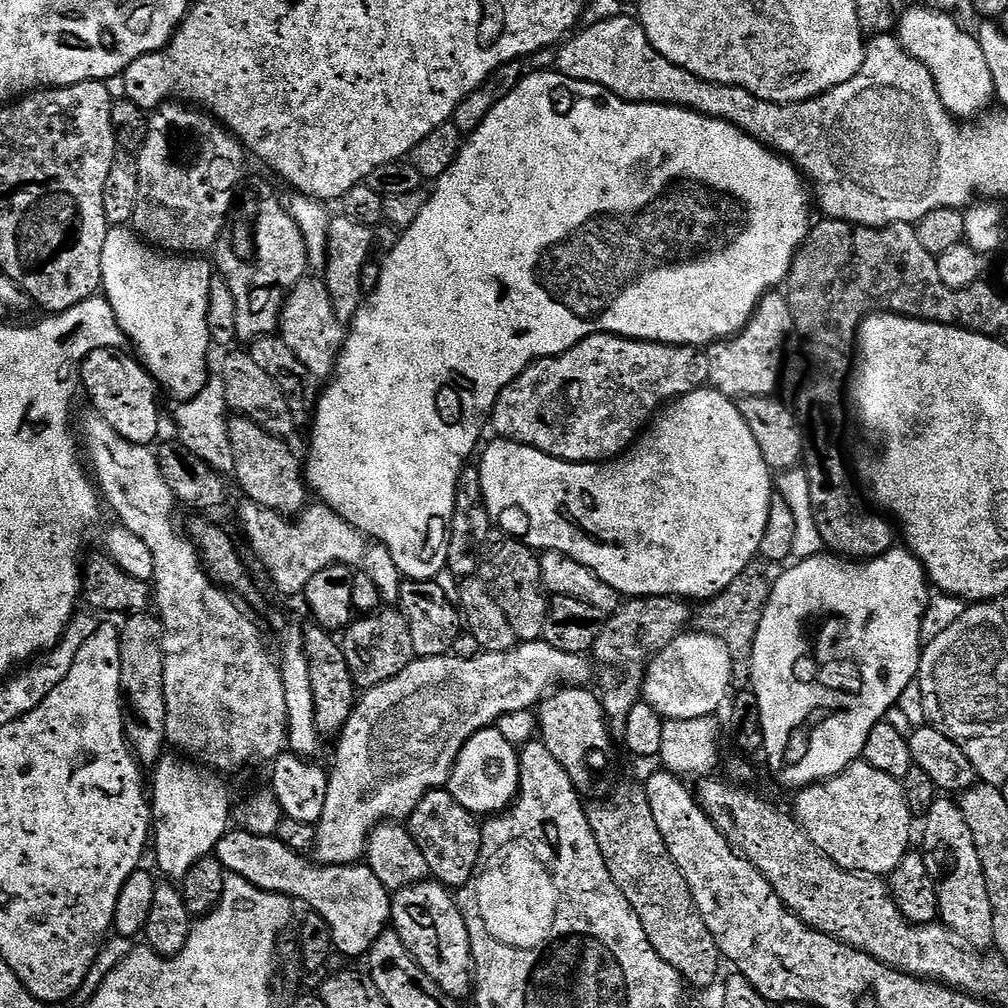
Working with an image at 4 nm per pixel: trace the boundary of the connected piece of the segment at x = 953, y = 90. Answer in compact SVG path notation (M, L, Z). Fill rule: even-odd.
M927 6L912 8L909 12L901 11L898 16L898 39L905 52L930 70L946 111L954 118L976 118L985 111L983 108L988 103L993 103L996 87L990 78L990 66L986 66L986 54L982 54L979 39L960 28L956 18Z

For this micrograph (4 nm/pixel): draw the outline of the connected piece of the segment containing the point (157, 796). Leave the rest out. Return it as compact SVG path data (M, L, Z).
M165 754L155 765L154 772L156 777L150 786L152 851L156 854L159 870L174 879L171 881L180 882L194 862L211 855L217 842L229 831L232 801L223 785L225 777L191 759Z

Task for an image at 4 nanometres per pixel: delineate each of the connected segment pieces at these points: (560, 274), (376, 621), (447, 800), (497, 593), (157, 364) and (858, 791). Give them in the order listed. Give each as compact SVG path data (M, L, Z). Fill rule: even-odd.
M549 70L549 72L532 72L532 73L530 73L530 74L529 74L529 76L528 76L528 77L526 77L526 78L525 78L525 80L520 80L520 79L517 79L517 80L516 80L516 81L515 81L515 83L513 83L513 85L512 85L512 88L511 88L511 89L510 89L510 91L508 91L508 93L507 93L507 94L506 94L506 95L504 95L504 96L503 96L503 98L502 98L502 99L501 99L501 100L499 100L499 101L498 101L498 103L497 103L497 104L496 104L496 105L495 105L495 106L494 106L494 110L490 110L490 114L489 114L489 115L488 115L488 117L487 117L487 118L486 118L486 122L482 122L482 126L478 126L478 130L477 130L477 131L476 131L476 132L474 132L474 133L471 133L471 135L469 135L469 136L468 136L468 137L467 137L467 140L466 140L466 143L465 143L465 144L464 144L464 145L463 145L463 147L461 147L461 150L460 150L460 153L459 153L459 154L458 154L458 158L457 158L457 159L456 159L456 161L454 161L454 163L452 163L452 165L451 165L451 166L450 166L450 170L446 170L446 174L442 174L442 175L441 175L441 176L440 176L440 178L439 178L439 180L437 180L437 181L435 181L435 184L434 184L434 187L433 187L433 188L436 188L436 189L434 189L434 190L433 190L433 192L430 192L430 195L429 195L429 196L428 196L428 201L427 201L427 202L426 202L426 206L422 206L422 214L418 214L418 218L414 218L414 222L413 222L413 223L412 223L412 224L411 224L411 225L410 225L410 226L409 226L409 228L406 228L406 229L403 229L403 231L401 231L401 232L400 232L400 233L399 233L399 236L400 236L400 241L398 241L398 242L397 242L397 244L396 244L396 245L394 245L394 246L393 246L393 248L392 248L392 253L390 253L390 254L389 254L389 256L388 256L388 257L386 257L386 258L385 258L385 260L382 260L382 267L381 267L381 270L380 270L380 281L379 281L379 282L378 282L378 286L377 286L377 287L376 287L376 288L375 288L375 290L374 290L374 291L372 291L372 292L369 292L369 293L367 293L367 296L366 296L366 299L365 299L365 301L364 301L364 303L363 303L363 304L361 304L361 306L360 306L360 309L359 309L359 310L358 310L358 314L357 314L357 315L356 315L356 317L355 317L355 318L354 318L354 319L353 319L353 320L352 320L352 323L351 323L351 325L350 325L350 327L349 327L349 328L348 328L348 329L347 329L347 332L346 332L346 339L345 339L345 342L344 342L344 349L342 349L342 350L341 350L341 351L340 351L340 358L339 358L339 360L337 360L337 362L336 362L336 370L335 370L335 373L334 373L334 375L333 375L333 376L332 376L332 377L331 377L331 379L329 379L329 380L328 380L328 381L327 381L327 384L326 384L326 387L325 387L325 388L324 388L324 389L323 389L323 391L321 391L321 393L320 393L320 400L319 400L319 401L318 401L318 403L317 403L317 404L316 404L316 411L315 411L315 413L314 413L314 419L313 419L313 420L312 420L312 421L311 421L311 424L310 424L310 429L311 429L311 428L312 428L312 449L310 449L310 450L309 450L309 452L308 452L308 460L307 460L307 456L306 456L306 480L307 480L307 483L308 483L308 484L309 484L309 485L310 485L310 488L311 488L311 491L312 491L312 492L313 492L313 493L315 493L315 495L316 495L316 492L317 492L317 494L318 494L318 495L320 495L320 496L317 496L317 497L319 497L319 499L320 499L320 500L321 500L321 501L323 501L323 503L325 503L325 504L327 504L327 505L328 505L328 507L329 507L329 508L333 508L333 510L334 510L334 511L335 511L335 512L337 512L337 514L339 514L339 515L340 515L340 517L341 517L341 518L343 518L343 519L344 519L344 520L345 520L345 521L346 521L346 523L348 523L348 524L349 524L349 526L350 526L350 527L351 527L351 528L357 528L357 529L358 529L358 530L359 530L359 532L360 532L360 533L362 533L362 534L363 534L363 535L364 535L364 536L365 536L365 537L368 537L368 538L371 538L371 536L373 536L373 537L372 537L372 538L371 538L371 539L372 539L372 540L373 540L373 541L375 541L375 543L378 543L378 544L381 544L381 545L382 545L382 546L386 546L386 550L390 550L390 558L394 558L394 566L398 566L398 570L399 570L399 571L400 571L400 574L401 574L401 577L404 577L404 578L407 578L407 579L408 579L408 580L431 580L431 581L435 581L435 580L436 580L436 579L437 579L437 577L436 577L436 575L438 575L438 574L439 574L439 572L440 572L440 571L441 571L441 572L442 572L442 573L443 573L443 572L444 572L444 571L445 571L445 569L447 569L447 566L448 566L448 533L449 533L449 531L450 531L450 525L451 525L451 522L452 522L452 514L453 514L453 512L454 512L454 502L455 502L455 501L456 501L456 487L457 487L457 486L458 486L458 478L459 478L459 477L460 477L460 471L462 471L462 469L464 469L464 467L465 467L465 466L466 466L466 465L467 465L467 464L468 464L468 463L469 463L469 461L471 461L471 460L468 460L468 459L470 459L470 458L471 458L471 456L472 456L472 451L474 451L474 450L475 450L475 448L476 448L476 443L478 443L478 442L479 442L479 440L480 440L480 435L482 435L482 434L483 434L483 432L484 432L484 428L485 428L485 432L486 432L486 425L487 425L487 424L488 424L488 423L489 423L489 420L490 420L490 417L491 417L491 414L492 414L492 407L493 407L493 406L495 406L495 404L496 404L496 403L497 403L497 402L498 402L498 398L499 398L499 397L500 397L500 395L501 395L501 394L502 394L502 390L503 390L503 389L504 389L504 388L505 388L505 387L506 387L506 386L510 386L510 382L514 382L514 381L515 381L515 380L516 380L516 379L518 379L518 378L519 378L519 377L520 377L520 376L521 376L521 374L522 374L522 373L524 373L524 372L525 372L525 370L526 370L526 369L527 369L527 368L529 368L529 367L530 367L530 366L531 366L531 364L533 364L533 363L534 363L534 361L536 361L536 360L541 360L541 359L542 359L542 358L543 358L543 356L557 356L557 355L558 355L558 354L562 354L562 353L563 353L563 352L565 352L565 351L566 351L566 350L570 350L570 349L571 349L571 348L572 348L572 347L574 347L574 345L576 345L576 343L578 343L578 341L580 341L580 340L584 340L584 339L586 339L586 338L587 338L587 337L588 337L588 336L593 336L593 335L594 335L594 334L598 334L598 333L599 333L599 332L609 332L609 333L610 333L610 335L612 335L612 336L627 336L627 337L628 337L628 339L629 339L629 340L657 340L657 342L659 342L659 344L691 344L691 345L693 345L693 346L707 346L707 345L709 345L709 344L715 344L715 343L716 343L716 341L717 341L717 340L727 340L727 339L729 339L729 338L731 338L731 337L733 337L733 336L735 336L735 335L736 335L736 333L738 333L738 332L741 332L741 331L742 331L742 330L743 330L743 328L744 328L744 327L745 327L745 326L746 326L746 325L748 325L748 320L749 320L749 319L750 319L750 318L751 318L751 317L752 317L752 315L753 315L753 314L754 314L754 310L755 310L755 309L756 309L756 305L757 305L757 304L759 304L759 302L760 302L760 299L762 299L762 298L763 298L763 297L764 297L764 296L765 296L765 294L766 294L766 293L768 293L768 292L771 292L771 291L773 291L773 290L776 290L776 289L779 289L779 288L780 288L780 287L781 287L781 285L783 285L783 284L784 284L784 283L785 283L785 281L787 281L787 279L788 279L788 271L789 271L789 270L790 270L790 266L791 266L791 265L792 265L792 263L793 263L793 262L794 262L794 258L795 258L795 257L796 257L796 251L798 251L798 249L799 249L799 248L801 248L801 246L802 246L802 245L803 245L803 244L804 244L804 239L805 239L805 238L806 238L806 237L807 237L807 236L808 236L808 229L809 229L809 228L811 228L811 227L812 227L812 225L813 225L813 223L814 223L814 216L811 216L811 214L810 214L810 213L808 213L808 200L809 200L809 204L810 204L810 188L809 188L809 185L808 185L808 184L807 184L807 183L806 183L806 180L805 180L805 177L804 177L804 176L803 176L803 175L802 175L802 173L800 173L800 172L799 172L799 170L797 170L797 168L796 168L796 166L795 166L795 164L793 164L793 163L792 163L792 161L791 161L791 160L789 160L789 159L787 159L787 158L785 158L785 157L783 157L783 156L781 156L781 155L780 155L780 153L778 153L778 152L773 152L773 151L772 151L772 149L770 149L770 148L768 148L768 147L766 147L766 146L765 146L765 145L764 145L764 144L760 144L760 143L758 143L758 141L757 141L757 140L755 140L755 139L754 139L754 138L753 138L753 136L747 136L747 134L745 134L745 133L744 133L744 131L742 131L742 129L740 129L740 128L739 128L739 127L738 127L738 126L734 126L734 125L733 125L733 124L731 124L731 123L730 123L730 122L726 122L726 121L725 121L725 120L719 120L719 119L718 119L718 118L714 118L714 117L713 117L713 116L704 116L704 115L703 115L703 114L701 114L701 112L691 112L691 110L689 110L689 109L688 109L688 108L679 108L679 107L678 107L678 106L674 106L674 105L673 105L673 104L639 104L639 103L638 103L638 102L634 102L634 101L633 101L633 100L623 100L623 99L622 99L622 98L618 98L618 94L614 94L614 93L613 93L613 92L611 92L611 91L610 91L610 90L606 90L606 89L605 89L605 88L603 88L603 87L602 87L602 86L598 86L598 85L597 85L597 84L595 84L595 83L594 83L594 82L582 82L582 81L581 81L581 80L575 80L575 79L574 79L574 78L566 78L566 77L565 77L565 76L563 76L563 74L562 74L562 73L560 73L560 72L558 72L558 71L555 71L555 70Z
M392 606L353 619L352 623L343 629L342 636L346 666L360 690L373 688L394 678L399 672L406 670L406 666L412 663L416 656L414 642L410 642L410 626L403 612Z
M447 790L426 793L406 821L418 850L422 850L422 858L426 858L429 873L449 890L473 883L476 863L482 860L481 825L481 821L466 811Z
M493 528L478 550L477 575L479 581L487 585L494 602L506 615L517 641L524 643L543 637L546 614L550 603L541 582L541 566L537 553L523 541L509 535L503 529Z
M112 226L106 234L106 246L102 246L103 295L108 297L110 306L118 318L118 326L128 336L135 355L139 357L152 379L161 389L173 396L173 401L183 402L194 398L198 390L210 379L208 372L208 327L206 310L210 298L210 282L214 268L204 258L192 254L165 254L149 246L131 227Z
M857 762L839 776L818 784L809 784L795 793L794 819L804 833L838 866L851 872L887 877L902 862L912 840L912 811L906 806L901 781Z

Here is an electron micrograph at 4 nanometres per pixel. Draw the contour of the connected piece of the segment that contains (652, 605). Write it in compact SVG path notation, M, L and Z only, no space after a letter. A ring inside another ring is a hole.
M641 596L621 603L619 610L603 621L590 653L591 659L597 665L624 664L624 677L620 684L609 690L608 700L606 696L606 704L611 711L613 708L619 714L628 713L637 702L646 665L689 627L694 612L687 606L683 599L674 596Z

